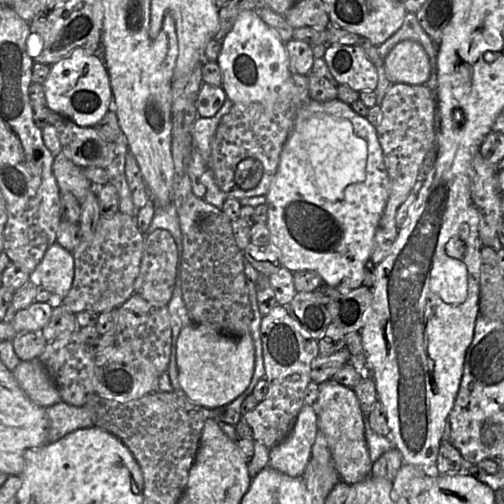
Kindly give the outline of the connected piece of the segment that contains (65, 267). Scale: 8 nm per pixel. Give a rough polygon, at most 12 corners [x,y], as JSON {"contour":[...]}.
{"contour":[[58,242],[32,279],[63,299],[74,278],[72,252]]}

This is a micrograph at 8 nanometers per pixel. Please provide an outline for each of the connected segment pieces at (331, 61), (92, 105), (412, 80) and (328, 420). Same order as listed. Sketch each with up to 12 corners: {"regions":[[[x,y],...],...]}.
{"regions":[[[358,43],[326,45],[338,84],[375,91],[376,66]],[[98,52],[51,65],[46,106],[83,127],[113,107]],[[404,40],[384,59],[392,84],[426,84],[423,47]],[[319,384],[313,406],[335,468],[371,476],[364,414],[352,388]]]}

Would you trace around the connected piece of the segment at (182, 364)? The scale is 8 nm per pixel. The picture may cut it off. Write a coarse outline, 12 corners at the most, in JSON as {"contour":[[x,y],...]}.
{"contour":[[184,327],[176,344],[182,391],[224,408],[249,386],[251,334]]}

